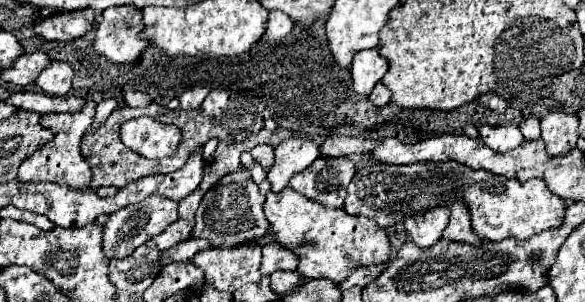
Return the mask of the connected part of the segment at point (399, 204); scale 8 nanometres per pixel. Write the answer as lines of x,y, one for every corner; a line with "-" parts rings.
422,162
422,164
410,164
410,166
392,166
392,164
376,164
368,166
368,172
356,172
352,182
348,184
348,194
344,200
344,210
348,214
364,214
374,218
384,230
398,228
406,216
424,212
428,208
436,206
450,206
452,200
458,198
468,204
470,216
472,216
472,228
482,240
498,242
502,238
520,238
526,240
532,234
540,234
550,228
560,228
562,220
566,216
566,200
552,194
540,178
532,178
526,182
520,182
516,178
502,178
494,176
486,170
470,170
458,162

